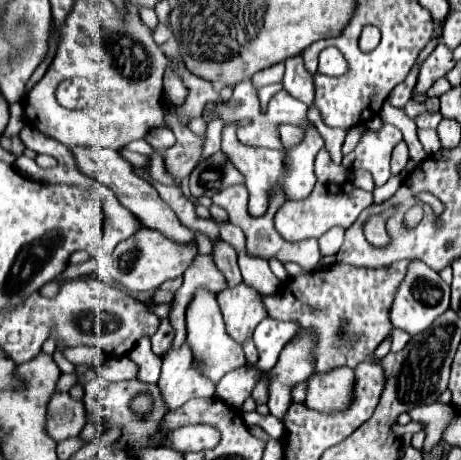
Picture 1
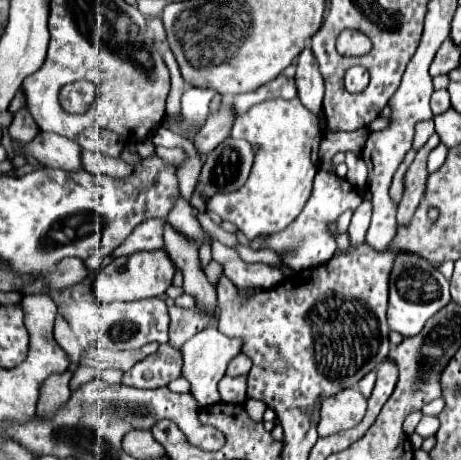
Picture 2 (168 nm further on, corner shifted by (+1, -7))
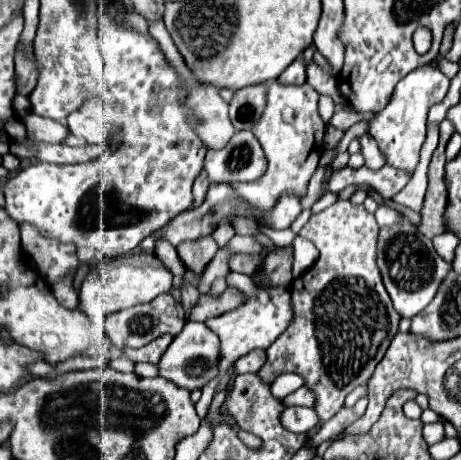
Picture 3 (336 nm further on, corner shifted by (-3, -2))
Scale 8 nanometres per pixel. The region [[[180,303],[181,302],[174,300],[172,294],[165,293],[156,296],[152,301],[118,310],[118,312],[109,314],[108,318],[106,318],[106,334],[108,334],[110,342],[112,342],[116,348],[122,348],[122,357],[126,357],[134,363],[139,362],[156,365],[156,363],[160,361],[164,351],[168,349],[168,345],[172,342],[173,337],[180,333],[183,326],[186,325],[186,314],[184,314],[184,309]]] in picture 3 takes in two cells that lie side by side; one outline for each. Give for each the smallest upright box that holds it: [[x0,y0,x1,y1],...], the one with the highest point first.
[[106,293,187,348],[122,334,173,365]]

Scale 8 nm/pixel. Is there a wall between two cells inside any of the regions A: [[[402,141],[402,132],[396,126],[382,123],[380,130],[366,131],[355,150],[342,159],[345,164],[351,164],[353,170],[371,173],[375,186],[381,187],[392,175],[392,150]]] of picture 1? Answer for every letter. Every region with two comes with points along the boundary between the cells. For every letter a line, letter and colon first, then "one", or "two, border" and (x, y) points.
A: one

